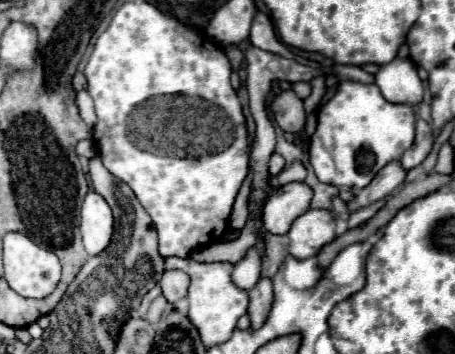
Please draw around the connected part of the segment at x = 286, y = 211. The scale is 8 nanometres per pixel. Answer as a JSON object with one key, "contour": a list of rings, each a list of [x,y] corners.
{"contour":[[[290,182],[274,190],[262,212],[266,232],[286,234],[292,222],[310,208],[310,200],[312,188],[304,182]]]}

